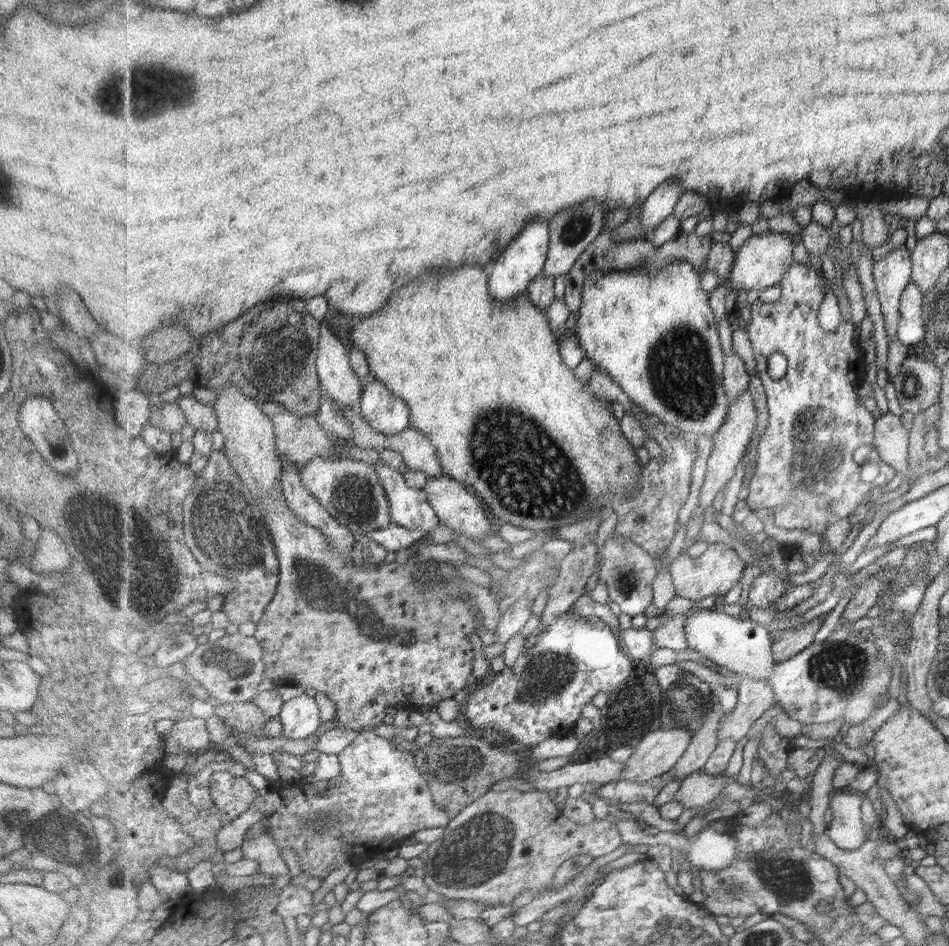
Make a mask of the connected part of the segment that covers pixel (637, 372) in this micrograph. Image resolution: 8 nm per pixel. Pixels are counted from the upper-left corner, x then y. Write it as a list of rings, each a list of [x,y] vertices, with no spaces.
[[[676,260],[671,264],[666,264],[663,268],[659,268],[657,272],[649,272],[649,268],[641,268],[641,270],[629,269],[621,270],[621,272],[593,273],[593,276],[589,276],[584,284],[583,304],[578,312],[579,320],[577,320],[575,332],[576,341],[583,355],[587,359],[591,359],[597,369],[610,374],[623,387],[623,390],[631,397],[635,405],[638,405],[648,414],[659,418],[664,424],[675,427],[686,435],[698,437],[704,434],[713,439],[715,433],[721,430],[723,424],[727,422],[730,404],[724,387],[726,355],[720,340],[718,323],[715,322],[715,312],[709,306],[710,294],[701,288],[701,279],[702,275],[695,270],[695,265],[684,260]]]

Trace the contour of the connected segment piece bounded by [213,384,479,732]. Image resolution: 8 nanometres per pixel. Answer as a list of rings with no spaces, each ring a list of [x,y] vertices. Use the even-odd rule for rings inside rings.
[[[231,384],[225,388],[225,391],[217,394],[217,399],[213,406],[215,413],[219,420],[219,430],[226,438],[226,444],[223,450],[227,451],[227,456],[234,460],[234,464],[238,470],[238,475],[245,480],[246,486],[249,490],[249,497],[251,500],[256,500],[259,506],[262,506],[262,512],[265,512],[264,520],[270,533],[274,537],[275,548],[279,556],[279,586],[275,598],[269,603],[266,608],[263,618],[256,623],[255,637],[260,642],[264,650],[264,663],[266,664],[265,676],[271,679],[277,686],[285,685],[285,682],[295,682],[306,688],[314,688],[317,692],[326,692],[329,698],[335,702],[337,707],[337,714],[334,716],[337,727],[349,728],[354,731],[371,731],[377,724],[383,722],[383,718],[387,716],[387,708],[402,707],[411,710],[416,714],[419,711],[419,706],[427,706],[427,704],[436,706],[439,702],[452,698],[463,690],[467,683],[470,682],[471,668],[473,668],[473,644],[469,640],[469,634],[475,634],[479,630],[479,620],[477,620],[477,613],[473,611],[474,591],[464,591],[462,583],[468,583],[466,578],[463,578],[461,572],[457,570],[455,563],[439,563],[439,562],[409,562],[408,560],[403,564],[387,564],[381,562],[379,564],[365,564],[362,566],[355,566],[351,560],[343,558],[339,552],[335,552],[324,532],[321,529],[311,526],[303,519],[300,519],[289,506],[289,503],[284,496],[284,488],[281,482],[282,471],[284,470],[284,463],[278,454],[277,432],[274,422],[269,416],[263,412],[262,406],[253,397],[241,392],[240,388]],[[278,484],[282,487],[282,494],[284,499],[279,500],[276,495]]]

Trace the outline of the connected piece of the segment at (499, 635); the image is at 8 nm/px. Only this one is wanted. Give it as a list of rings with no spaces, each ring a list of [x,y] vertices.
[[[525,597],[512,604],[501,616],[501,621],[492,631],[496,634],[493,643],[507,644],[511,640],[511,636],[521,633],[523,626],[531,618],[531,614],[533,614],[531,605],[529,605],[529,600]]]

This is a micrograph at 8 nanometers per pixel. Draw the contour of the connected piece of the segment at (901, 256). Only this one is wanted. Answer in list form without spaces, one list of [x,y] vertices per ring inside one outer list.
[[[904,243],[873,265],[873,277],[883,307],[884,328],[891,339],[898,340],[900,301],[907,286],[913,282],[912,272],[912,252]]]

